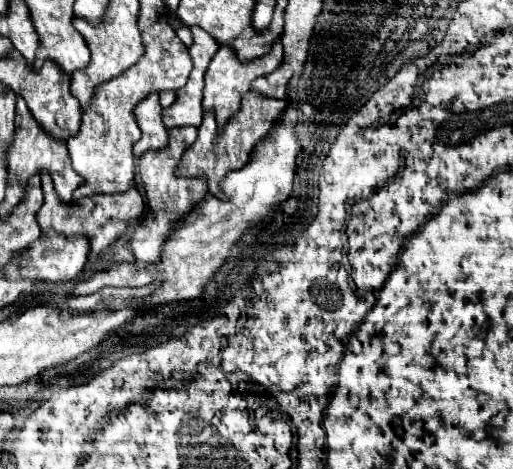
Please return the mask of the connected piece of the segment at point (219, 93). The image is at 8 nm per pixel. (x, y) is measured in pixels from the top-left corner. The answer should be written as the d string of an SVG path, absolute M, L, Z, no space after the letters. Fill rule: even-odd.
M279 38L275 40L271 52L265 54L263 58L255 58L255 62L239 62L239 58L235 58L235 54L231 54L231 46L221 46L219 52L213 56L209 70L205 74L203 110L205 112L213 110L219 128L225 126L225 122L239 110L241 96L243 96L243 92L247 92L251 88L251 82L259 76L265 76L265 74L271 74L273 70L277 70L281 60L283 60L283 44L279 42Z

